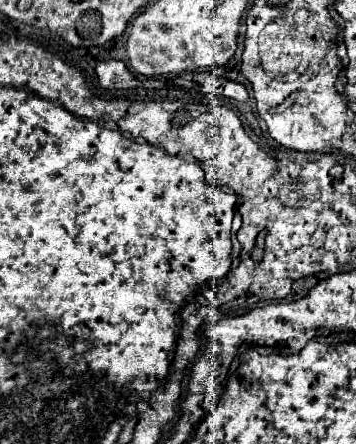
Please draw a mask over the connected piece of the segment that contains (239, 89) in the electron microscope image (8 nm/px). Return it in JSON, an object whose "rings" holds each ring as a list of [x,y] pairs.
{"rings":[[[219,79],[221,81],[221,89],[219,93],[225,95],[225,97],[231,97],[231,99],[237,99],[237,101],[247,101],[247,89],[245,85],[237,83],[237,81],[227,81],[227,79]]]}

